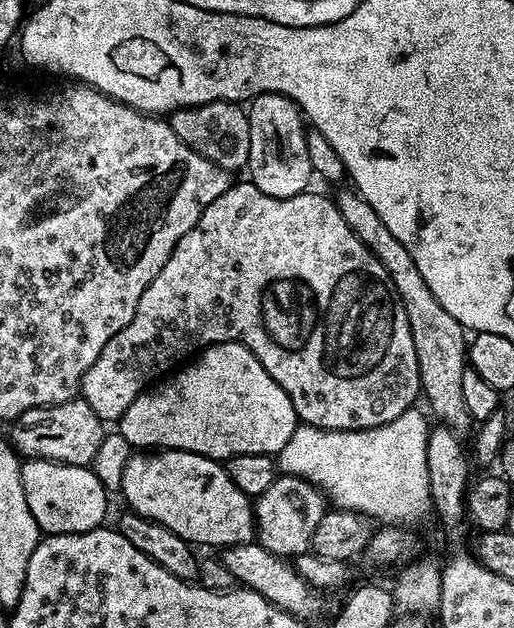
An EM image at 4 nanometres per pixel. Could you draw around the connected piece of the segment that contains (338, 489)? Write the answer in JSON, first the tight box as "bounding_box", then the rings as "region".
{"bounding_box":[277,406,432,526],"region":[[[412,406],[405,414],[393,418],[393,422],[385,422],[380,428],[365,430],[333,430],[315,428],[300,423],[293,438],[285,442],[283,449],[277,454],[280,473],[296,476],[315,485],[324,497],[336,509],[362,512],[372,521],[383,526],[415,526],[426,512],[432,511],[431,506],[431,471],[427,461],[427,434],[429,431],[428,417]]]}

